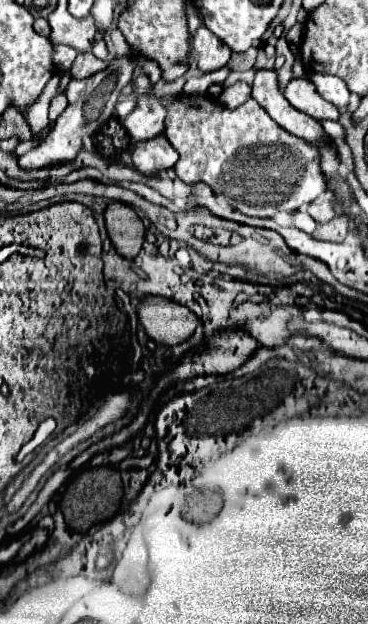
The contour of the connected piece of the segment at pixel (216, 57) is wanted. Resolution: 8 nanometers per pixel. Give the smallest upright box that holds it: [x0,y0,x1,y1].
[193,26,231,72]

